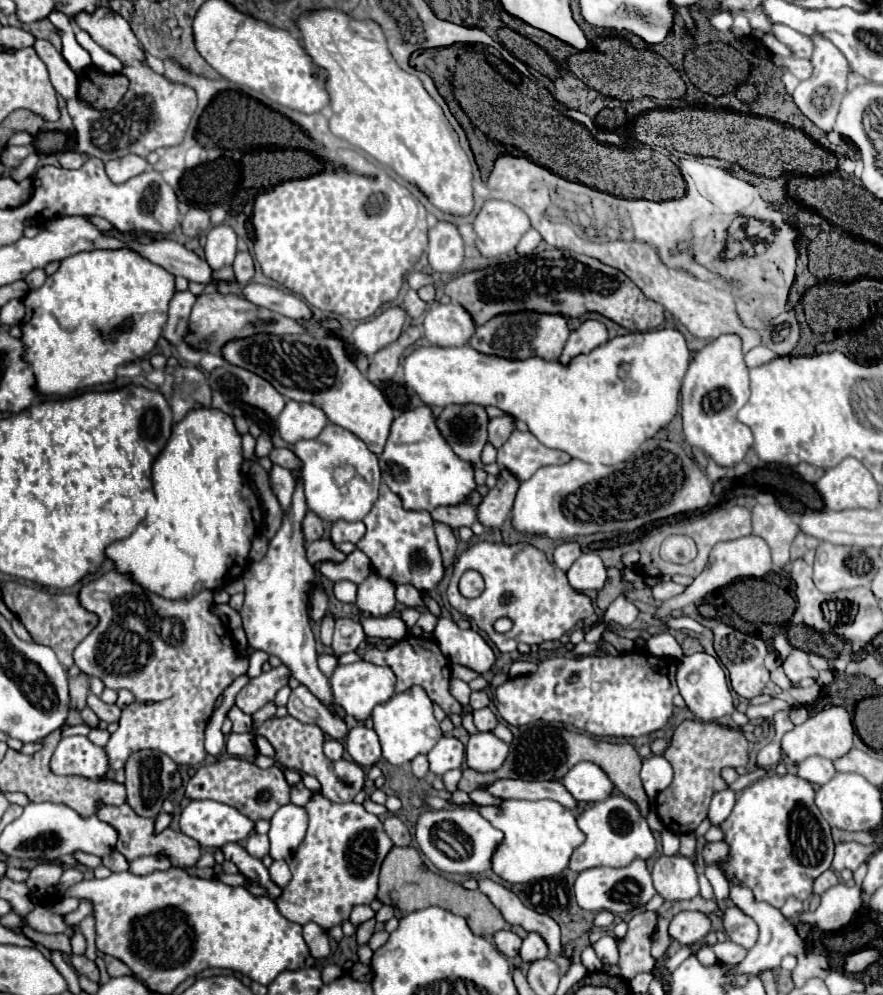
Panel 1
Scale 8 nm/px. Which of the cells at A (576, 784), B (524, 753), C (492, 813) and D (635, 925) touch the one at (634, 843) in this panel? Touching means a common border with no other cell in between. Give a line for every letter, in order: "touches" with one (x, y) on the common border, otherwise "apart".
A: touches (601, 801)
B: touches (635, 804)
C: touches (582, 842)
D: apart

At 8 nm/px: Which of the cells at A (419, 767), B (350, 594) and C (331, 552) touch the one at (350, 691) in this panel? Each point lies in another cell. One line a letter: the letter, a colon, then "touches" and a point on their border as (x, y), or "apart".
A: apart
B: apart
C: apart

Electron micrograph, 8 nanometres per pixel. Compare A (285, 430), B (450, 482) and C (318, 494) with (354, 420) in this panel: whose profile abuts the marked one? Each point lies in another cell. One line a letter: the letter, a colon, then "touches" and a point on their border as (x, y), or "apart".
A: touches (312, 405)
B: touches (388, 436)
C: touches (355, 435)

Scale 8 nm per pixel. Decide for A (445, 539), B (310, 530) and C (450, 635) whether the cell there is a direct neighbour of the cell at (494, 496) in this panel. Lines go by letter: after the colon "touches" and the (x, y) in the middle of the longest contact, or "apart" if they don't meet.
A: apart
B: apart
C: apart

